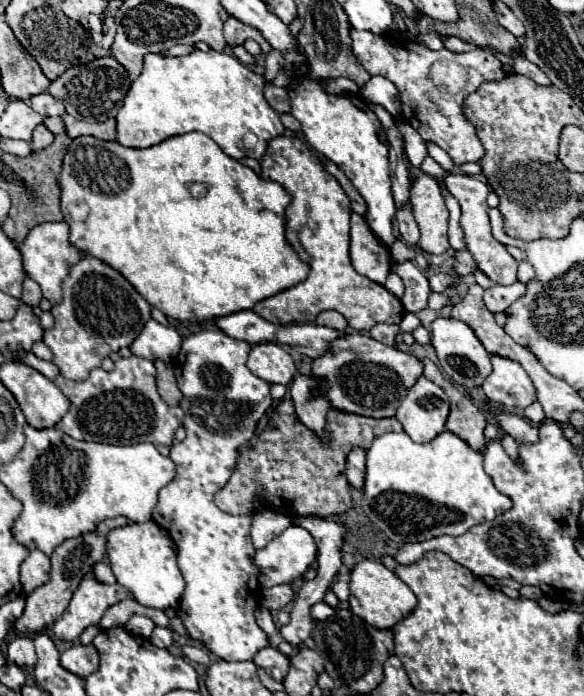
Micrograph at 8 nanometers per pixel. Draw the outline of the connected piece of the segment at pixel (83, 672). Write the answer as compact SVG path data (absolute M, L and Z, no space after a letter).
M75 644L61 654L61 666L79 678L87 678L99 670L99 654L93 646Z

